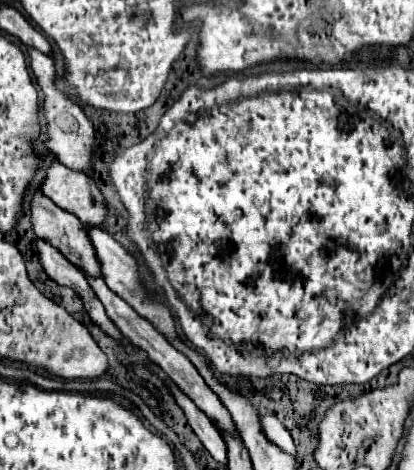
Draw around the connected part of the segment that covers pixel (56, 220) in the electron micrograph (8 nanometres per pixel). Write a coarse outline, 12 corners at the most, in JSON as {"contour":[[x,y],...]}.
{"contour":[[36,189],[36,237],[94,277],[100,261],[76,215]]}

